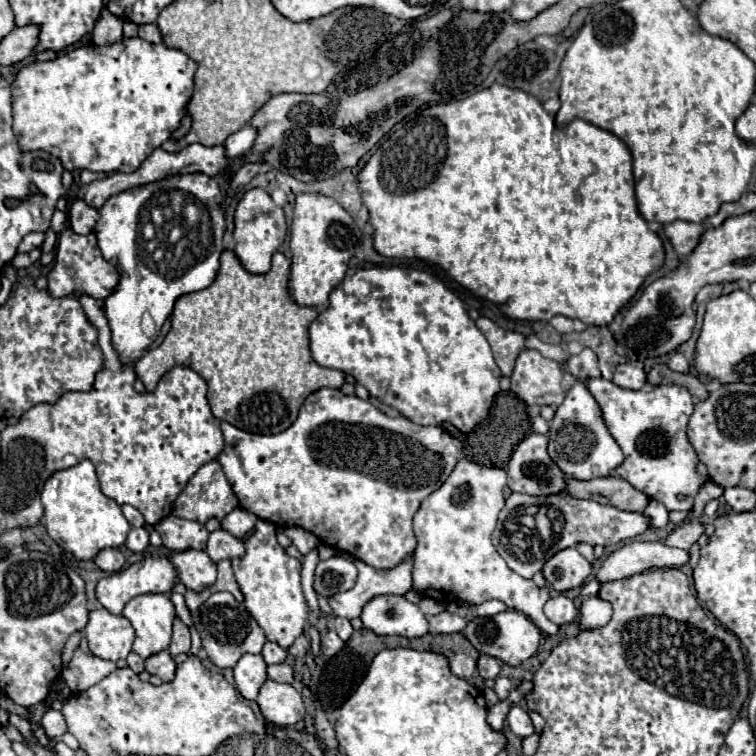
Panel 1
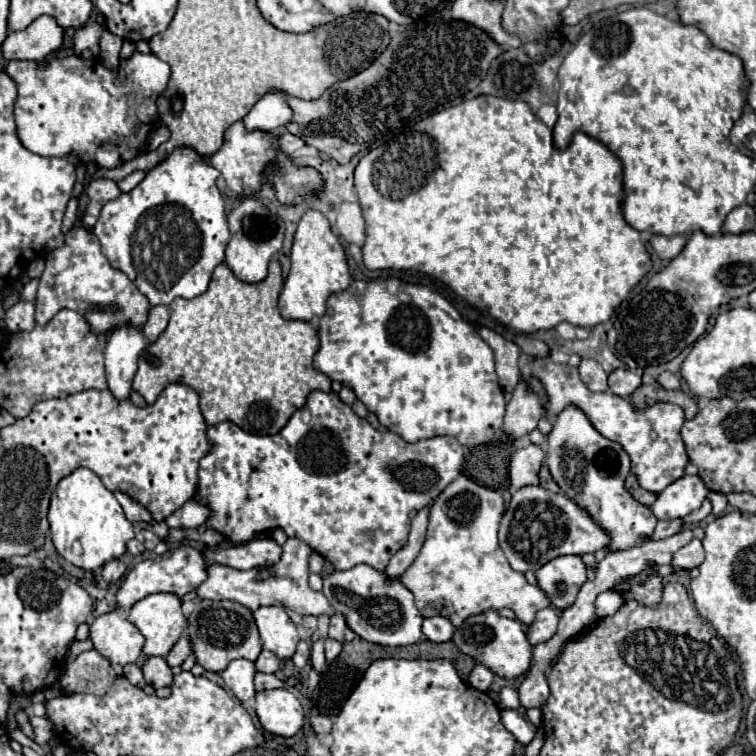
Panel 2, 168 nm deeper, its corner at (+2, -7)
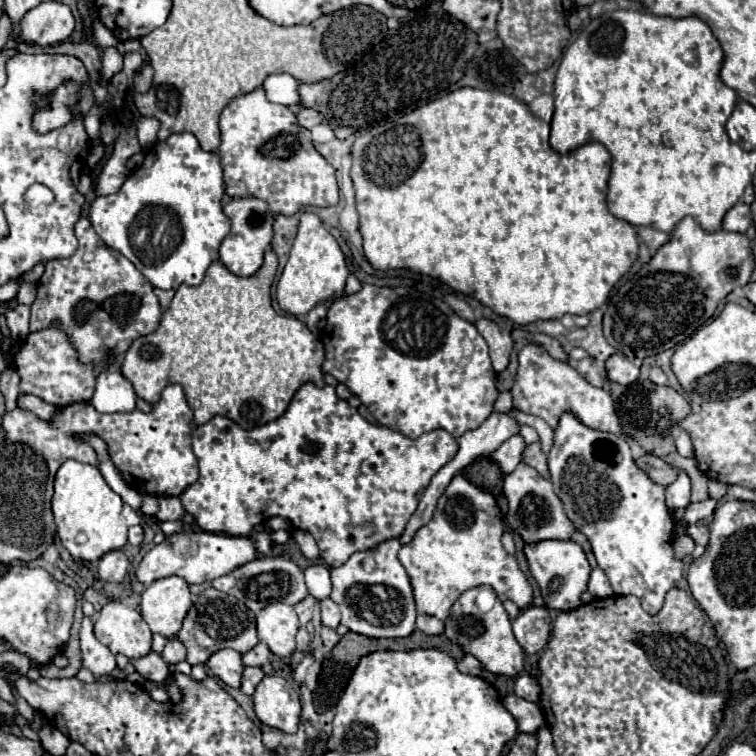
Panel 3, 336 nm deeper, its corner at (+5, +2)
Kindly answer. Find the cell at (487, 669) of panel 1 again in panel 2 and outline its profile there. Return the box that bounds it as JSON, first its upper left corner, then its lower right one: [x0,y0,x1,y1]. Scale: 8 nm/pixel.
[469,665,493,691]

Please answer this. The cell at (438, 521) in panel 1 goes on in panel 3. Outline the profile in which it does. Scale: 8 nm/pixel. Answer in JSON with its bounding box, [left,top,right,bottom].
[398,474,532,620]

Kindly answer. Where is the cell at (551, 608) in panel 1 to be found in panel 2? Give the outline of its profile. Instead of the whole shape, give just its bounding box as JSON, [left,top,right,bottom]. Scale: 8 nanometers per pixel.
[527,607,559,645]

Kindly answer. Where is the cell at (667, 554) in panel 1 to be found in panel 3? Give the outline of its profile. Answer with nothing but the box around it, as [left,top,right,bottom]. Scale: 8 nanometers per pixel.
[688,522,710,544]

